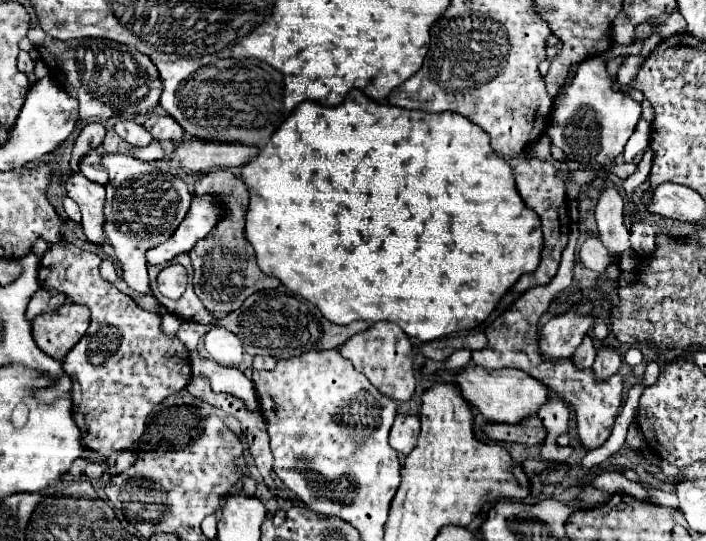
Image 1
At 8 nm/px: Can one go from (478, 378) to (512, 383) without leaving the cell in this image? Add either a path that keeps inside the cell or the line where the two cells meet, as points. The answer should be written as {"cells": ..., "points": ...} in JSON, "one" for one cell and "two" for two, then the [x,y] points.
{"cells":"one","points":[[493,388]]}

